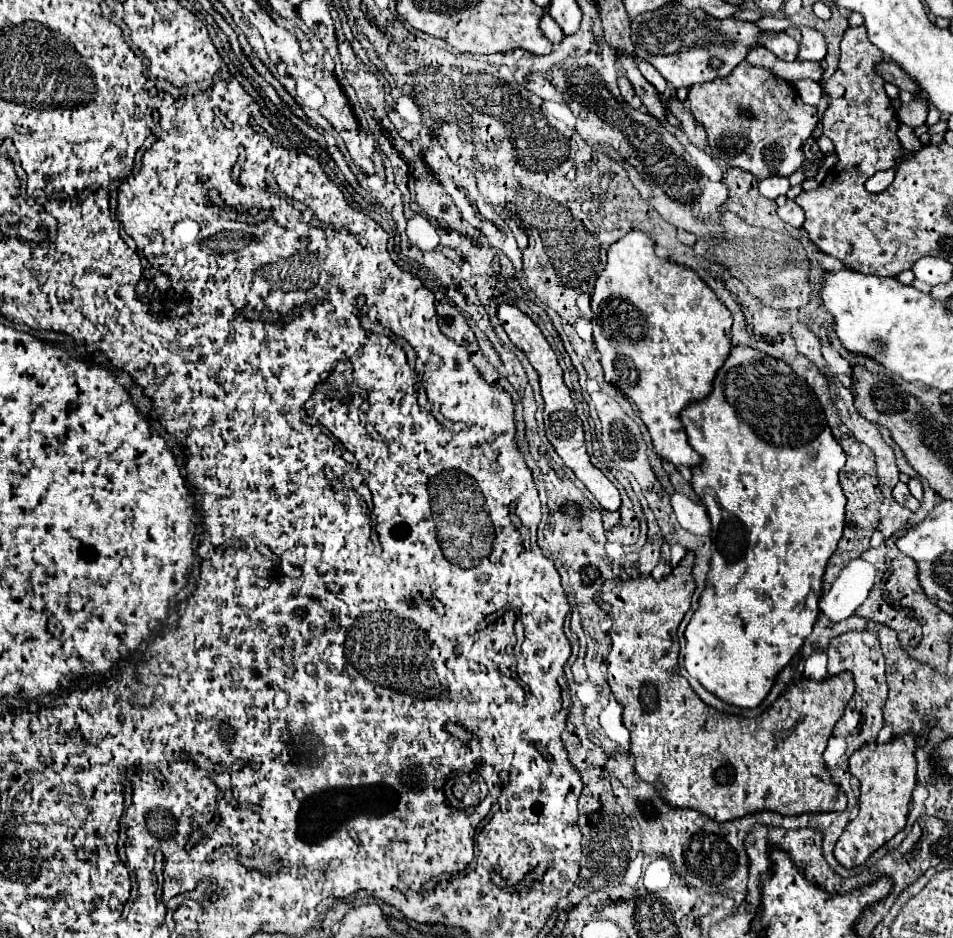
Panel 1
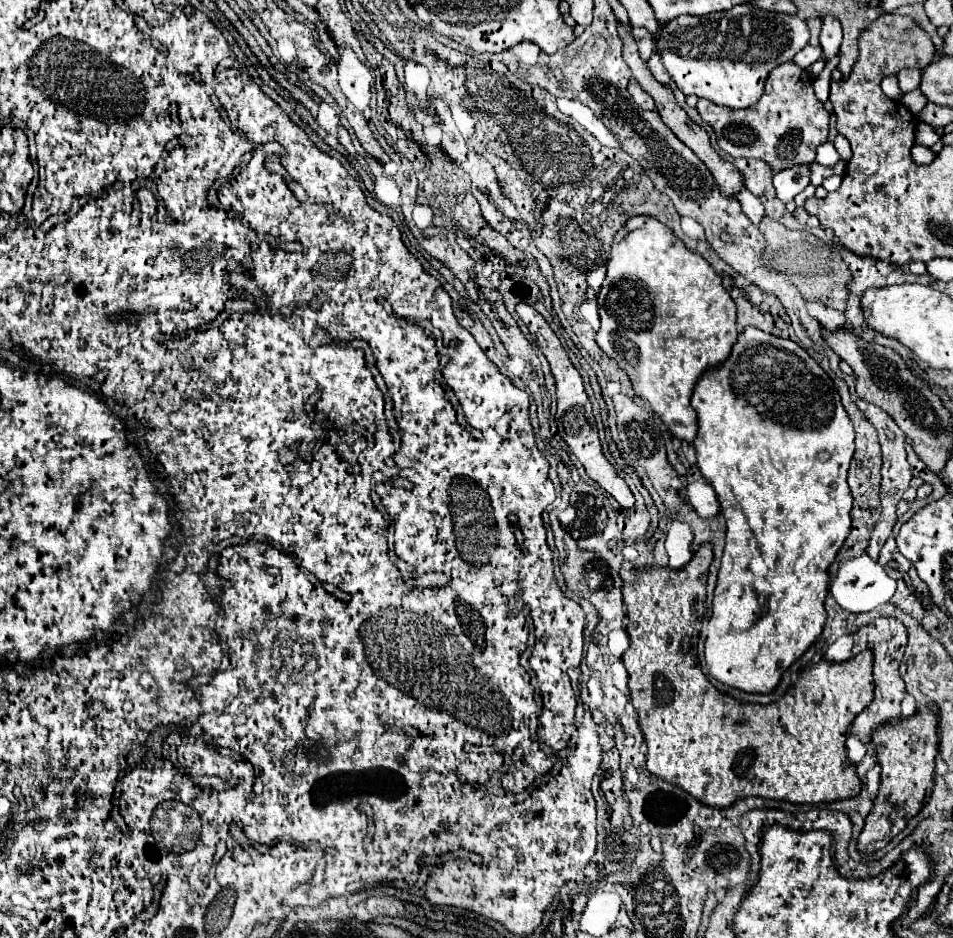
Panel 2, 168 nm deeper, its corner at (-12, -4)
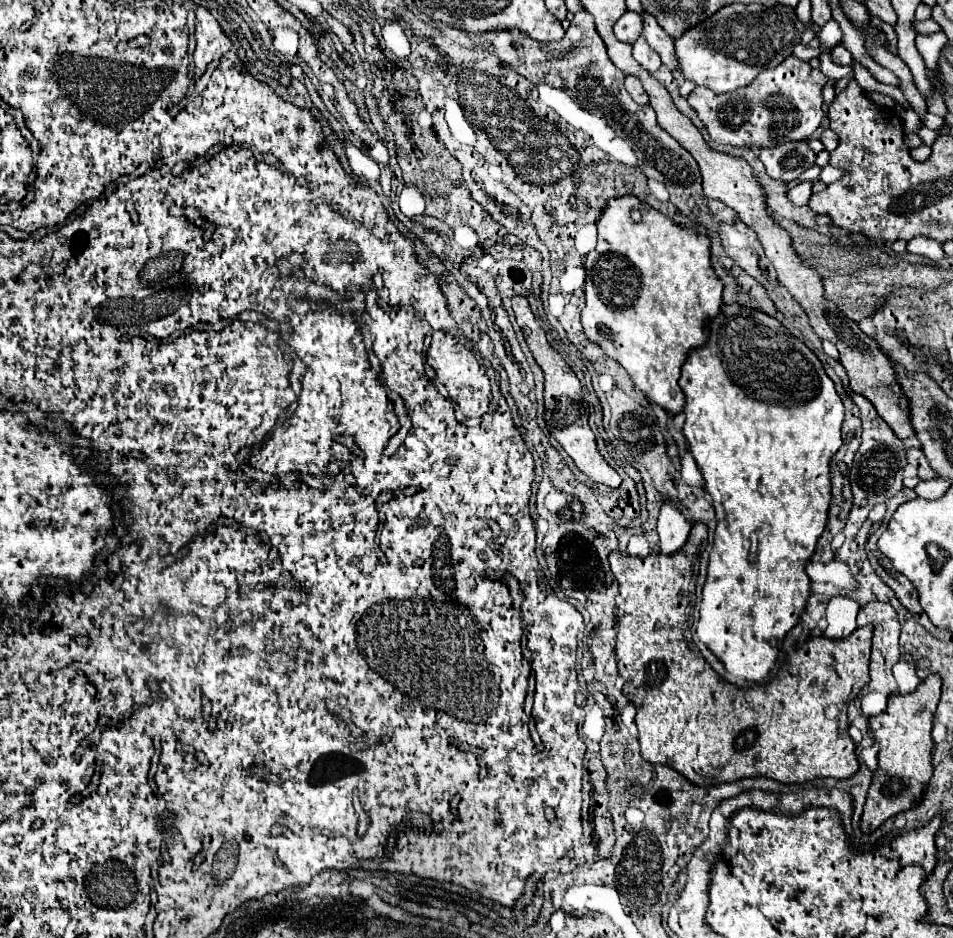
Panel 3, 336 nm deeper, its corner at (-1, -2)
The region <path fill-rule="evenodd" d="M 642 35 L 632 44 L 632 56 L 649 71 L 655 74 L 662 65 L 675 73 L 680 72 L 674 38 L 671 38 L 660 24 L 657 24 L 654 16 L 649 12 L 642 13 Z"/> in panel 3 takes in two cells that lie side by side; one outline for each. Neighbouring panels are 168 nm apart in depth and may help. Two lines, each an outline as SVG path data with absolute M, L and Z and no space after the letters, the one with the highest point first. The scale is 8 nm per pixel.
M649 12L642 13L643 31L642 36L647 40L650 48L653 48L662 60L662 65L675 73L680 72L678 57L675 48L674 38L671 38L660 24L657 24L654 16Z
M639 35L639 38L632 44L632 56L642 68L645 68L645 71L649 71L652 75L662 66L660 56L653 48L650 48L647 40L642 35Z

